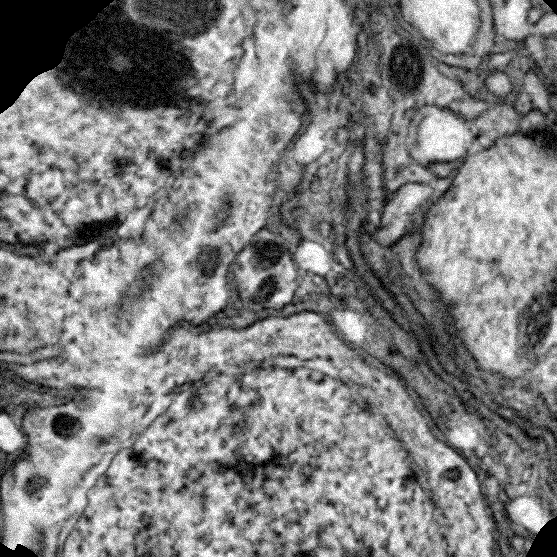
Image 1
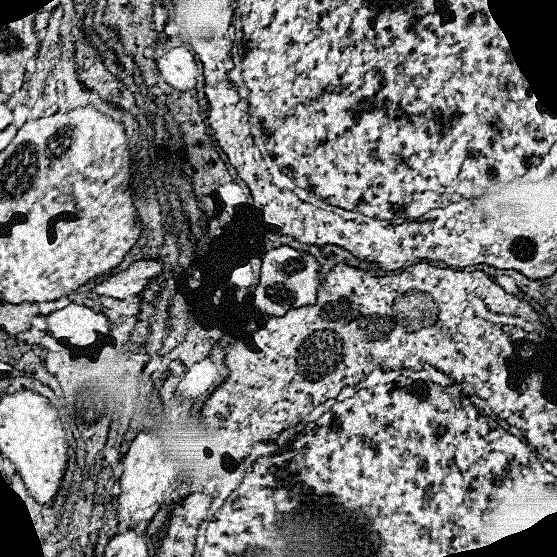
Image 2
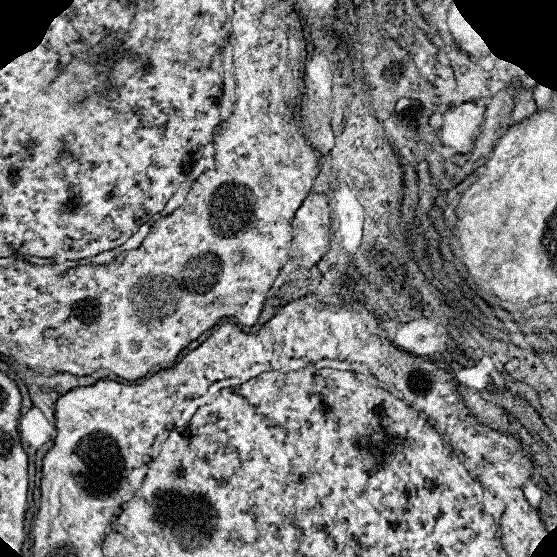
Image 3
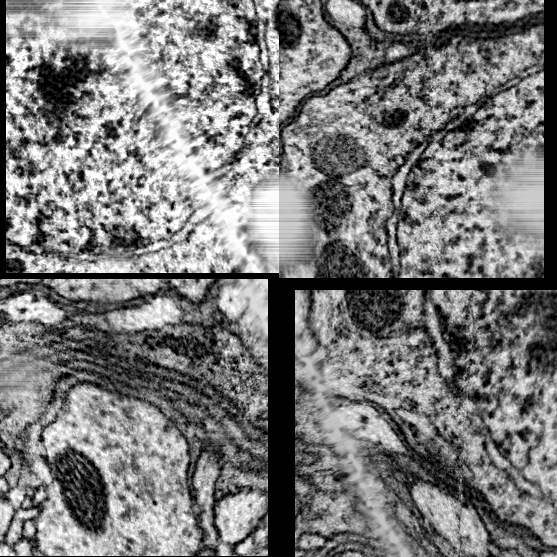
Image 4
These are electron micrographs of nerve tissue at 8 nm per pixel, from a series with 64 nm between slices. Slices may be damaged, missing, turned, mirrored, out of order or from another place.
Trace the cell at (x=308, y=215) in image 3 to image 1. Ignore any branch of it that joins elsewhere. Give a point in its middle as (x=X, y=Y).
(x=264, y=274)

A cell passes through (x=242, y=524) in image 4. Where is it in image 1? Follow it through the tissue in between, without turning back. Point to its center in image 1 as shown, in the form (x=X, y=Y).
(x=436, y=134)

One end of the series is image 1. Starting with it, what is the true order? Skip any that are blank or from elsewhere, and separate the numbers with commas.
1, 2, 4, 3

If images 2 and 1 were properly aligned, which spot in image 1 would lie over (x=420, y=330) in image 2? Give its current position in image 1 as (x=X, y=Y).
(x=117, y=293)

